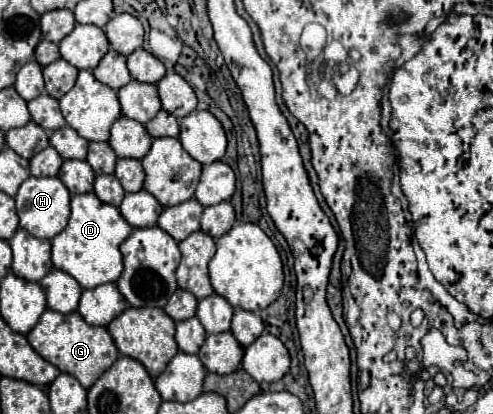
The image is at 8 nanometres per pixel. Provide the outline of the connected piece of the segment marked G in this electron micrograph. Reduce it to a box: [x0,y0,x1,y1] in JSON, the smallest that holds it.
[26,309,118,389]

